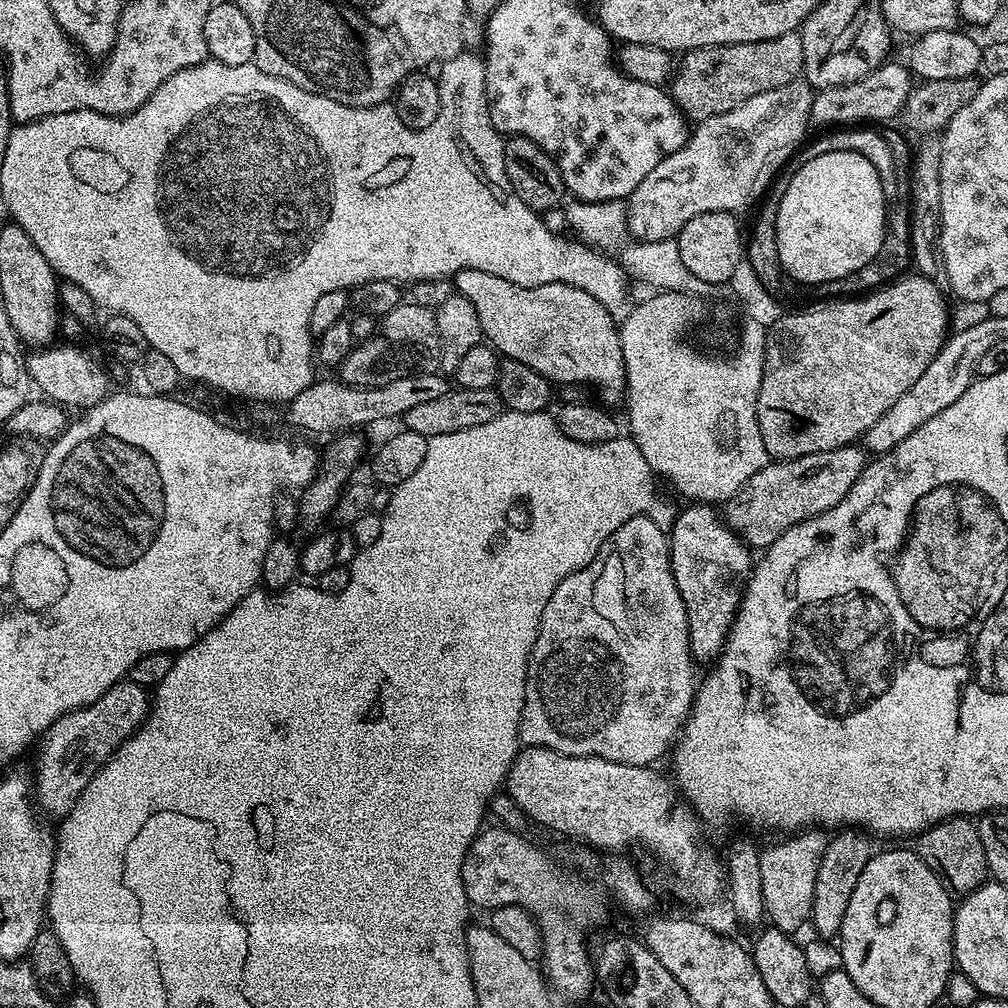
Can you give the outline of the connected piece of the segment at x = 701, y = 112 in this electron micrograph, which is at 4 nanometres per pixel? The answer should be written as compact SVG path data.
M799 31L762 42L715 44L685 51L679 57L670 80L670 95L689 121L699 122L714 114L726 114L726 110L734 110L734 106L742 106L742 102L754 98L754 94L801 79L803 70L804 47Z

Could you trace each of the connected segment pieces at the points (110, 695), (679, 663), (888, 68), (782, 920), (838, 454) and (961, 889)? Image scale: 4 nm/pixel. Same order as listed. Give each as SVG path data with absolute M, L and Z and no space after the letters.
M119 680L111 690L94 702L62 714L39 737L34 776L34 804L45 817L63 818L78 802L82 790L90 786L90 778L136 733L148 718L150 696L141 684Z
M648 516L630 518L600 547L598 554L582 570L570 574L550 594L550 602L546 602L546 610L542 610L540 628L536 632L536 641L532 647L532 655L528 657L528 681L526 682L526 698L520 719L520 739L525 745L533 748L549 748L558 754L567 756L597 756L610 762L629 764L646 768L655 765L659 756L667 757L675 745L680 729L688 720L688 711L692 708L692 697L698 687L698 675L692 667L692 647L688 637L688 619L686 606L682 602L682 594L678 594L678 586L674 582L672 563L668 553L670 536L665 529L657 526Z
M885 62L881 68L876 68L866 78L862 78L858 82L850 82L842 86L834 86L833 88L822 88L816 92L814 98L814 106L812 107L812 124L834 124L830 126L860 126L865 122L876 122L872 120L892 120L901 115L904 110L904 104L910 98L914 87L914 76L907 67L904 68L900 64L892 64L893 62Z
M801 830L785 835L777 844L766 847L760 853L762 866L762 898L764 915L773 928L796 934L800 927L812 919L814 906L814 882L818 882L818 866L824 857L829 837L820 830Z
M849 446L846 448L835 448L833 452L819 452L818 454L806 454L797 460L777 460L770 462L762 470L758 470L758 474L754 474L754 478L750 478L750 482L743 484L730 499L726 501L722 508L722 519L745 544L752 550L763 550L769 548L778 539L778 537L786 530L790 530L790 526L801 524L804 520L814 518L818 514L822 514L826 510L830 510L834 506L838 506L838 502L842 502L842 498L846 498L846 494L850 490L850 486L854 486L854 482L858 482L860 475L864 473L866 467L866 452L863 447Z
M949 816L947 820L919 833L914 840L914 851L920 855L922 862L926 862L926 866L930 866L930 870L934 870L942 886L953 897L966 897L981 888L989 879L982 838L978 834L976 824L967 816Z

